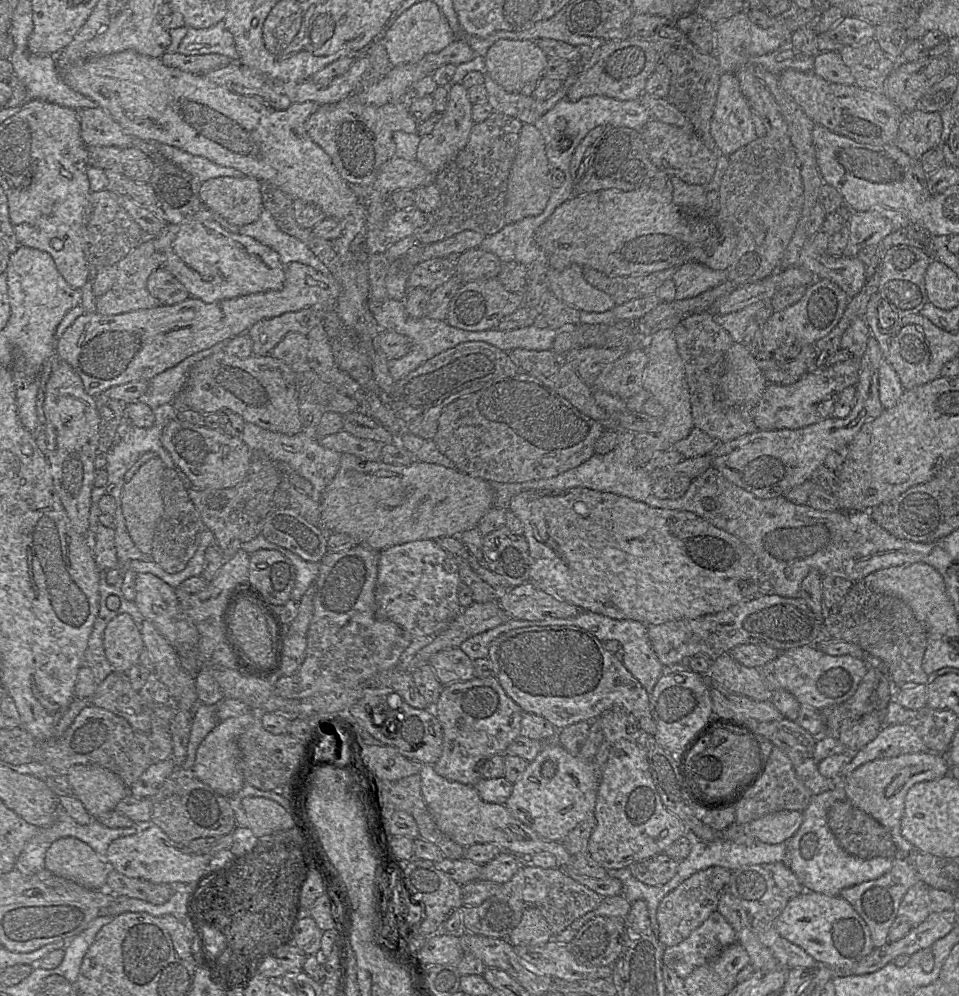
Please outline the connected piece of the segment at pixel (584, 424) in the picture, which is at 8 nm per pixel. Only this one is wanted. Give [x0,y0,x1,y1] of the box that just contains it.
[433,371,605,483]

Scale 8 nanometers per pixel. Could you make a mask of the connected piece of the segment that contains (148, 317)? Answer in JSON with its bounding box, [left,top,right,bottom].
[56,262,340,397]

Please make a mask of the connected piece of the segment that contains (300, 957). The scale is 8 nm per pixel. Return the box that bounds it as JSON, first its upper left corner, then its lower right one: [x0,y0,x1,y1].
[258,943,307,980]

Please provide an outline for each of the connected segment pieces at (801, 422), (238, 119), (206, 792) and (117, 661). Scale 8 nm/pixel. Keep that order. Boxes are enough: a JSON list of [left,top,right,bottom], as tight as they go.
[[751,357,860,431],[61,50,367,264],[150,767,237,845],[103,613,145,673]]

